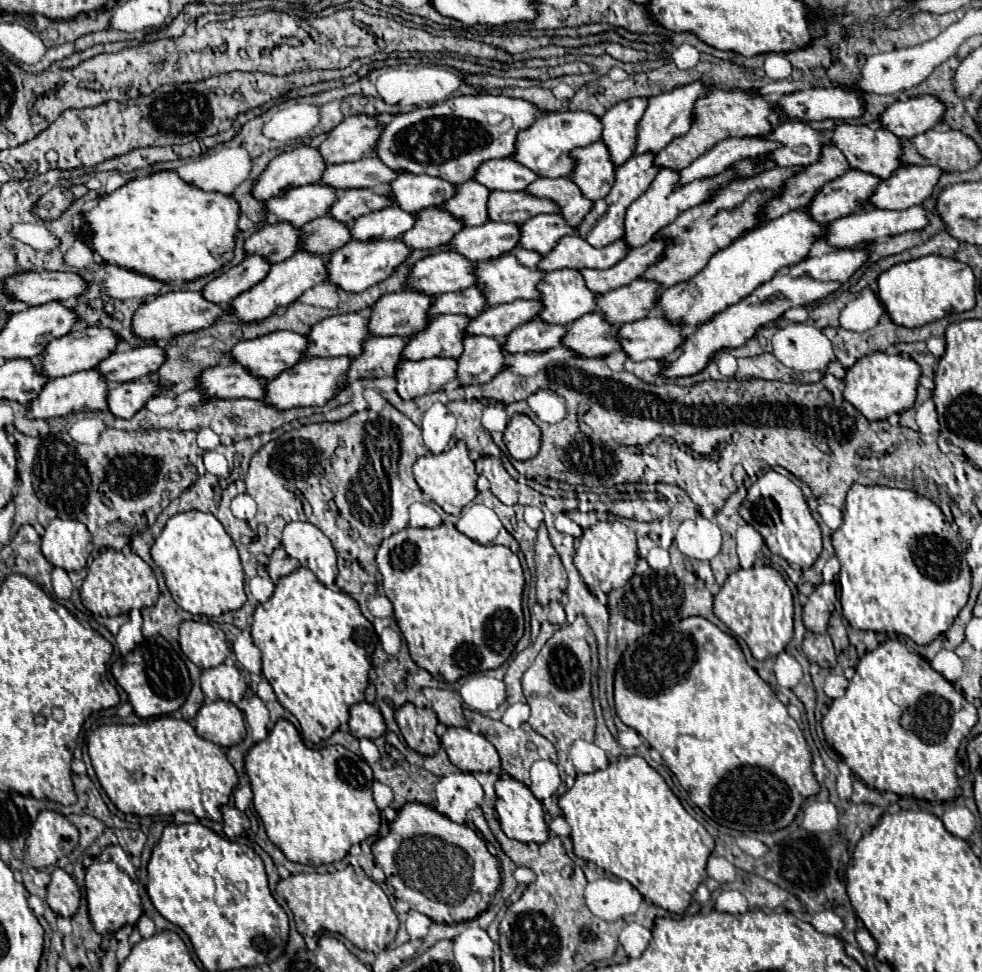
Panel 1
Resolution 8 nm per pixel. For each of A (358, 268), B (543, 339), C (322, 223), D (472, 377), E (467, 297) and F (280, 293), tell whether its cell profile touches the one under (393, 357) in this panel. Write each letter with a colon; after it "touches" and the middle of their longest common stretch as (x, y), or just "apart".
A: apart
B: apart
C: apart
D: apart
E: apart
F: apart

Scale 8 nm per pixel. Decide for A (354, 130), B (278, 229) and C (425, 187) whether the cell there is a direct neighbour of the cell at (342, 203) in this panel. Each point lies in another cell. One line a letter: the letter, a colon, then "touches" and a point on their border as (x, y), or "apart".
A: apart
B: apart
C: touches (391, 197)

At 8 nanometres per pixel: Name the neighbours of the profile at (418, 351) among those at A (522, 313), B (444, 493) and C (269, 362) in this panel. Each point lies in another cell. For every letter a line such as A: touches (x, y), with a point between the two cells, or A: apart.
A: touches (466, 327)
B: apart
C: apart

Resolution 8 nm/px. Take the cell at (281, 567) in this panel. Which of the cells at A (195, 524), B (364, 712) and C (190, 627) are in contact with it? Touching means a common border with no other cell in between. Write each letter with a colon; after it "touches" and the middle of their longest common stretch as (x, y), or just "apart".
A: apart
B: apart
C: apart

